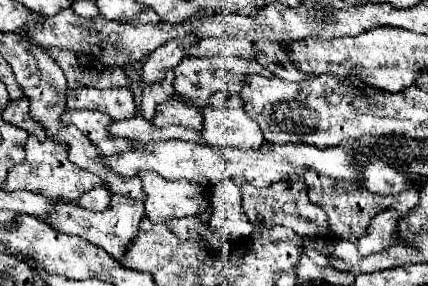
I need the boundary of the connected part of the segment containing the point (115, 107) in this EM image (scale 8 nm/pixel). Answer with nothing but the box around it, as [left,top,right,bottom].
[68,88,136,120]

